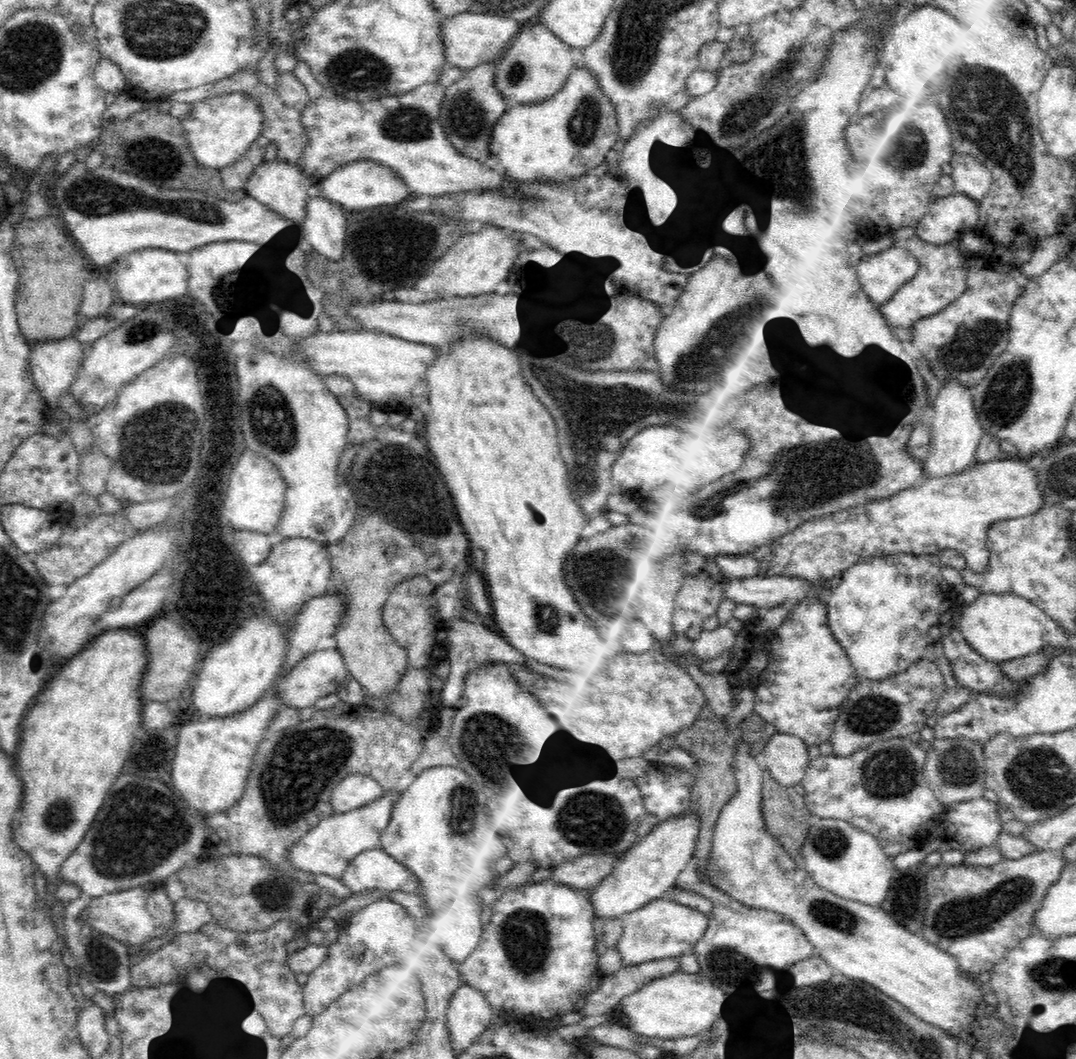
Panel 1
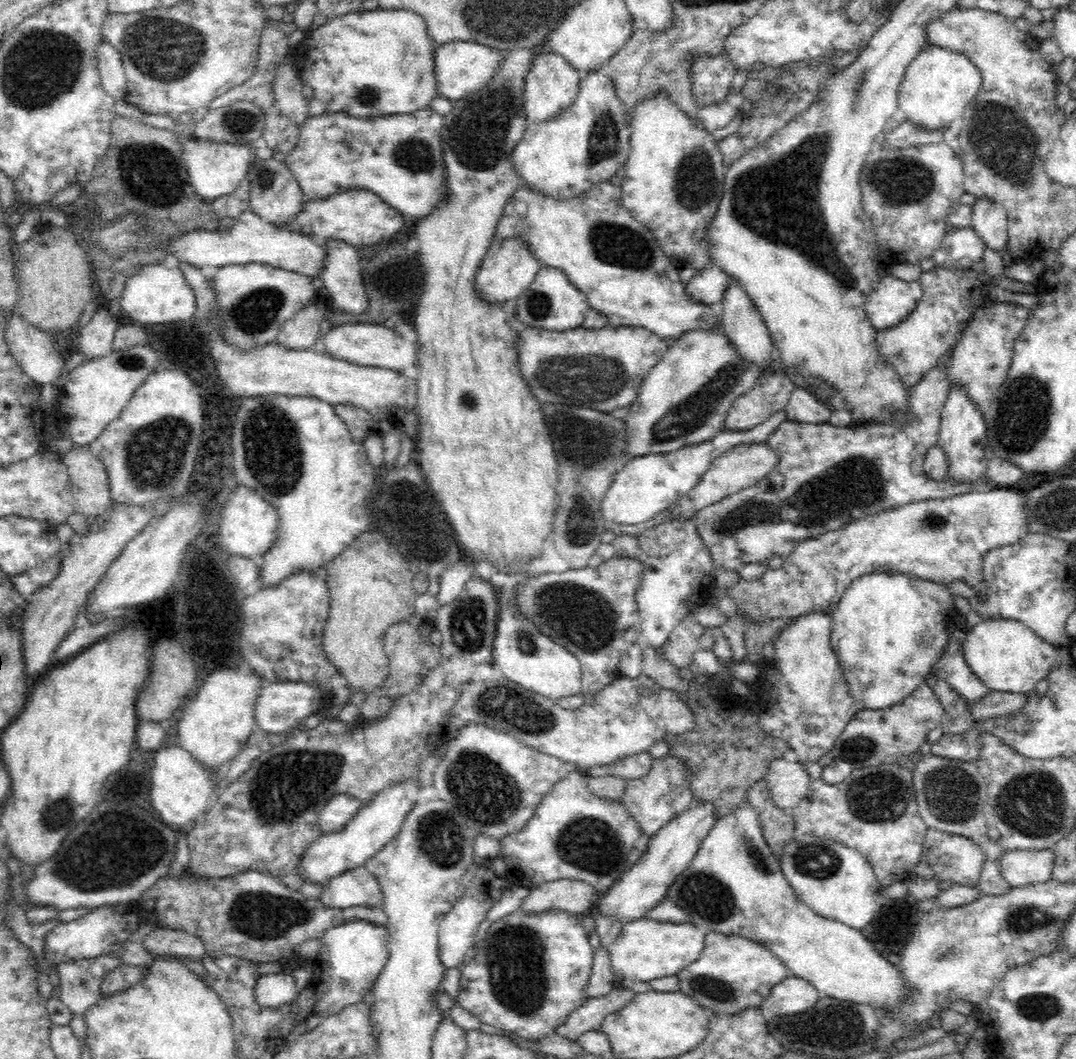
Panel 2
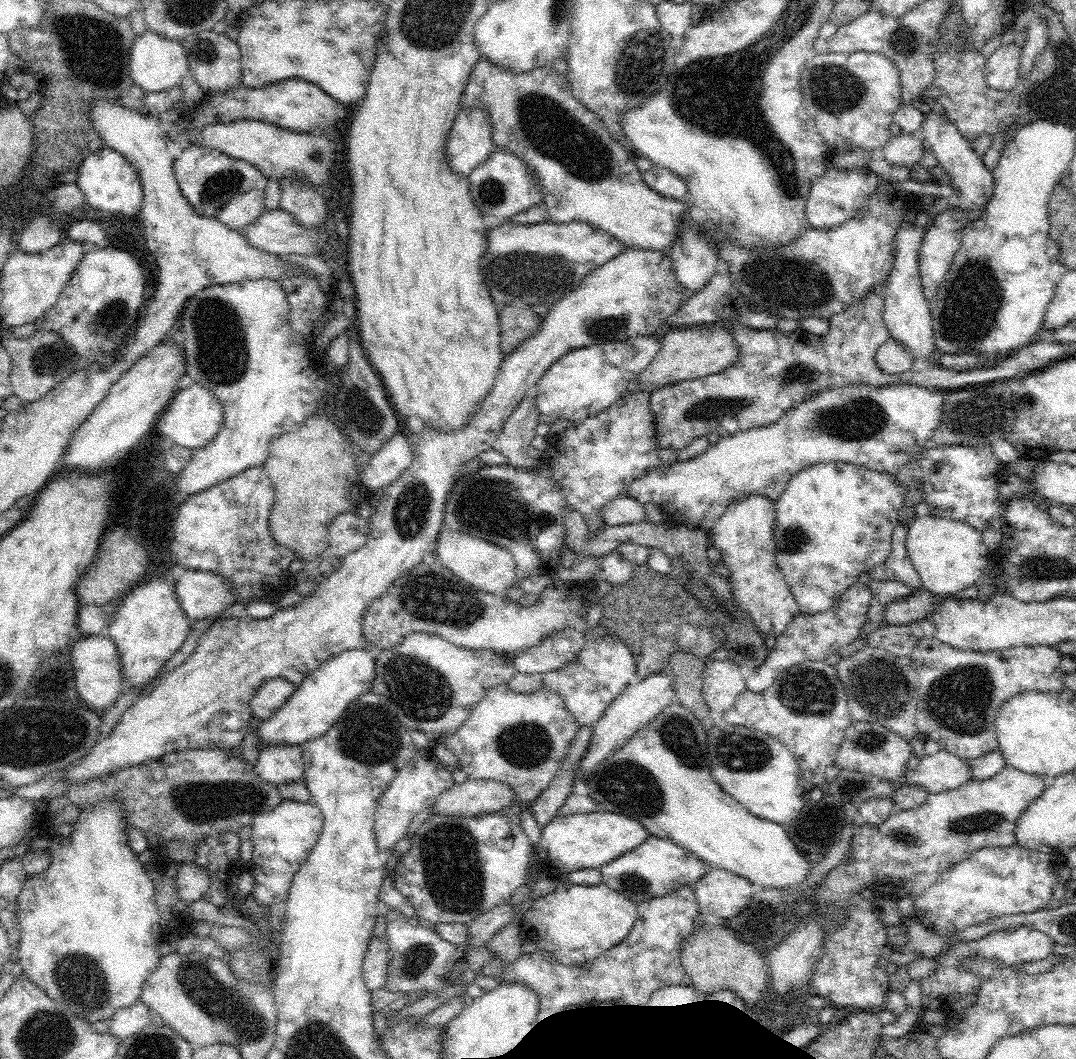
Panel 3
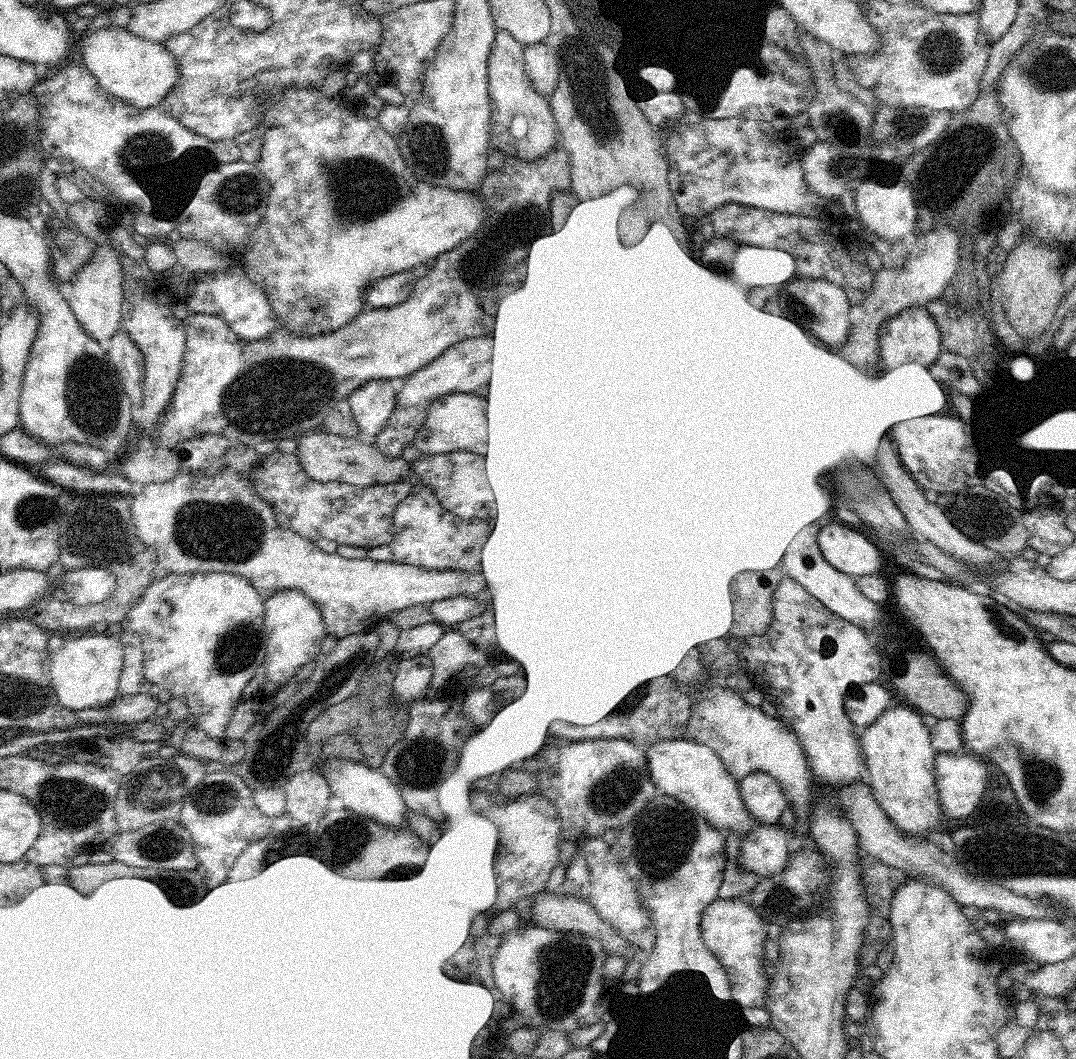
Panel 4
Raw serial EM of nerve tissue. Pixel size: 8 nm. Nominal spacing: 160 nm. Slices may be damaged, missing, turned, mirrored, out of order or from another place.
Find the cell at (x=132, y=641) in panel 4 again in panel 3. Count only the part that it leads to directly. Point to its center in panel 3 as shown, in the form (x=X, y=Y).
(x=895, y=568)

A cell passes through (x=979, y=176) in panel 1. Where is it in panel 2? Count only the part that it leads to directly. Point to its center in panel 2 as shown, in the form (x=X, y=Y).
(x=988, y=220)

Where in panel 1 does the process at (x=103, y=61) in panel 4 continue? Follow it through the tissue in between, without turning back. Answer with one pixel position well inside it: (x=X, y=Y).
(x=923, y=54)

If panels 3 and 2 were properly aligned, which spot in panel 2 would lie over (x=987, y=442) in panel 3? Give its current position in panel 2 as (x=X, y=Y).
(x=1047, y=538)

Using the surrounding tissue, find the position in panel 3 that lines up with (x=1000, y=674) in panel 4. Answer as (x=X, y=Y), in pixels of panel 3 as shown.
(x=47, y=554)

